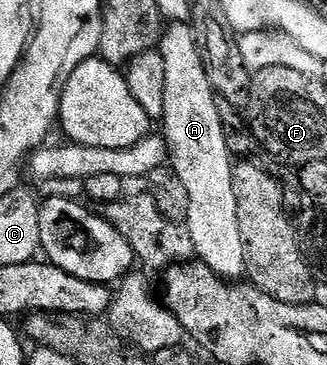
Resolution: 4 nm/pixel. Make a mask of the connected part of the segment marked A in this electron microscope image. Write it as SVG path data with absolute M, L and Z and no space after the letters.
M192 25L173 26L170 30L168 27L162 33L159 49L163 56L163 64L167 68L167 84L163 92L163 108L165 109L163 137L171 168L179 176L179 180L183 180L183 188L187 188L189 214L185 225L190 232L194 255L202 265L211 268L221 278L235 282L246 275L246 262L233 183L235 157L228 150L225 126L221 123L217 107L218 95L213 90L212 84L208 82Z

